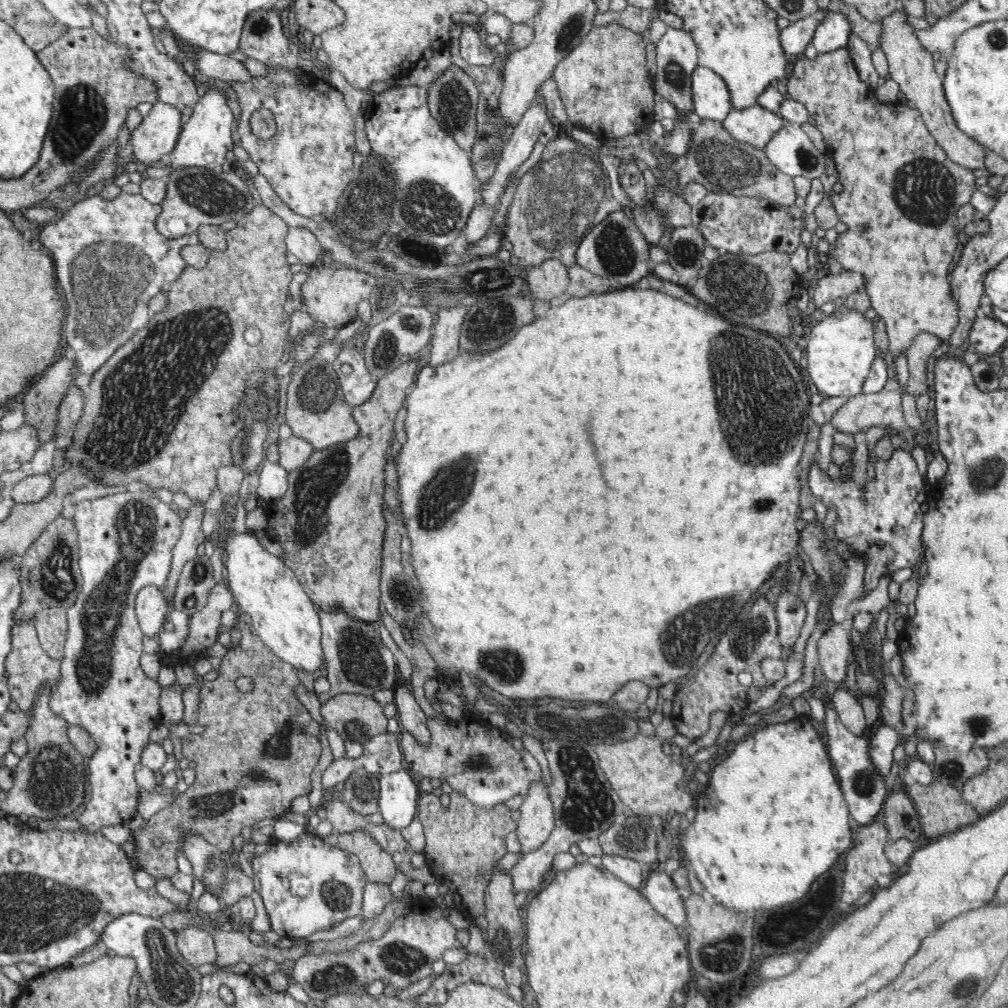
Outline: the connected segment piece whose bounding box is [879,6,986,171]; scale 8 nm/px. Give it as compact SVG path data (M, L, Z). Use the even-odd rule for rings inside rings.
M899 6L898 10L886 15L880 21L882 32L879 35L879 46L887 58L891 79L899 84L899 89L904 92L907 100L918 109L928 131L934 136L938 145L946 151L950 160L970 171L986 169L984 165L986 154L983 147L958 129L944 94L943 82L934 69L935 58L920 43L920 39L916 39L916 31L908 23L908 17L908 13Z

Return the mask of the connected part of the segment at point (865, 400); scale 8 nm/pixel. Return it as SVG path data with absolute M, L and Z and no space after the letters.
M889 376L888 382L879 390L873 393L858 394L857 397L848 399L848 403L844 404L835 414L830 424L835 432L843 432L844 434L858 434L858 432L866 431L871 426L902 428L906 435L910 437L913 431L906 424L903 416L903 395L897 376Z

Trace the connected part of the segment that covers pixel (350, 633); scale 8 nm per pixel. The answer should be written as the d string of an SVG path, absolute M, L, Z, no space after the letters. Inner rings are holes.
M318 608L318 616L322 631L320 642L323 656L327 661L326 677L330 683L330 689L327 692L317 694L318 700L323 703L340 693L364 693L368 697L373 697L374 693L381 688L387 688L393 692L399 678L397 662L394 654L382 641L376 624L366 623L366 621L346 622L346 620L356 620L356 617L348 616L342 608L336 612L323 612Z

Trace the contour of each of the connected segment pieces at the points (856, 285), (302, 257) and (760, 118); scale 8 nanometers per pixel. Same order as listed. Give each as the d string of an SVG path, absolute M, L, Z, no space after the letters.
M842 270L839 274L828 274L818 280L812 300L816 310L821 310L824 303L832 304L843 301L853 292L866 288L866 277L862 273Z
M289 227L285 243L288 252L296 256L304 267L320 264L318 260L324 253L324 248L308 227Z
M756 104L742 110L731 109L721 125L736 141L763 150L785 122L777 113Z

